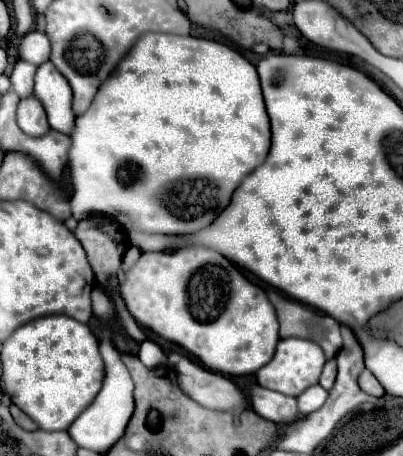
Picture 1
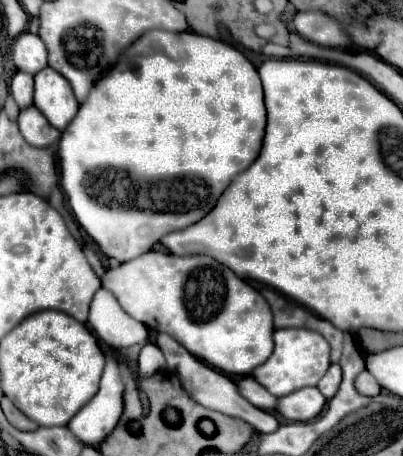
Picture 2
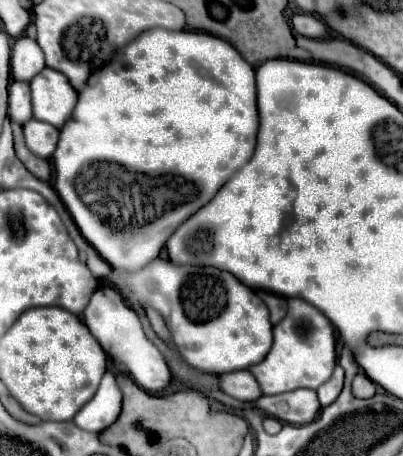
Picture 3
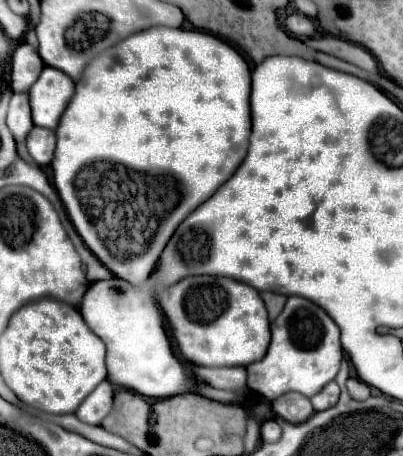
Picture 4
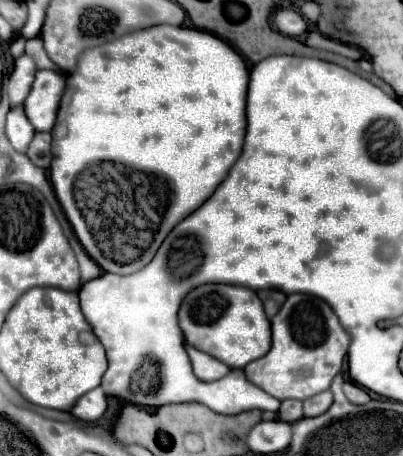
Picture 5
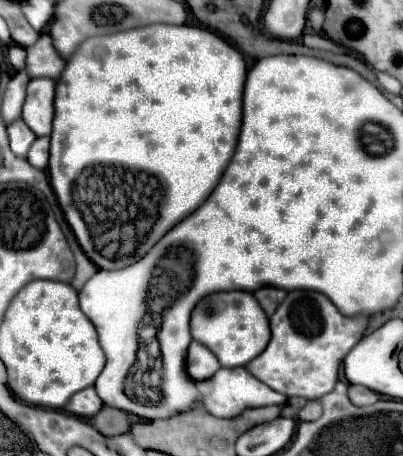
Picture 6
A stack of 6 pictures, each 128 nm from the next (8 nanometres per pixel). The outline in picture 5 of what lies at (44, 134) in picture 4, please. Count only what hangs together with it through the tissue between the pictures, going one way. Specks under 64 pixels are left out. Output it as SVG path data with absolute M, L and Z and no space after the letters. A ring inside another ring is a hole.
M36 132L34 140L30 142L30 148L28 148L28 158L40 166L40 168L50 168L50 160L52 160L52 154L50 154L50 132Z

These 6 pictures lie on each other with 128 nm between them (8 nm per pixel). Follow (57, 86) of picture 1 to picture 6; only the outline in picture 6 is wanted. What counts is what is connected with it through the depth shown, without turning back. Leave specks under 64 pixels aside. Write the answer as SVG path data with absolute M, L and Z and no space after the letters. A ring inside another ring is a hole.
M32 78L24 102L22 118L36 136L48 136L54 120L54 92L56 82L50 78Z

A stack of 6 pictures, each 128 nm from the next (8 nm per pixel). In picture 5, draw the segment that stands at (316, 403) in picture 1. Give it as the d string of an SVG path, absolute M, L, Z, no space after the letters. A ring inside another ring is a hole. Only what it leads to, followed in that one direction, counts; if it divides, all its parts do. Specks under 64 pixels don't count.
M284 400L278 412L278 418L284 422L296 422L304 418L304 404L300 400Z

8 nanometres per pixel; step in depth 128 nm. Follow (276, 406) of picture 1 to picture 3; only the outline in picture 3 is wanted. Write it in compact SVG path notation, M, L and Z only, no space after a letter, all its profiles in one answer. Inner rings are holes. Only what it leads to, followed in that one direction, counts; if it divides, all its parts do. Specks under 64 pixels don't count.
M248 370L220 374L220 384L228 396L240 402L256 402L262 396L256 378Z

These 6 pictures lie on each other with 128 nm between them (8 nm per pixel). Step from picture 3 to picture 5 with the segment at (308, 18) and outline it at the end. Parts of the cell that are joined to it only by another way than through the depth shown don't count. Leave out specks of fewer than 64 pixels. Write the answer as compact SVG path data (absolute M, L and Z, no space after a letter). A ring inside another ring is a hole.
M278 8L276 14L274 14L274 22L276 22L276 26L278 26L278 30L282 34L292 36L292 38L308 32L306 20L298 12L294 12L290 8Z

